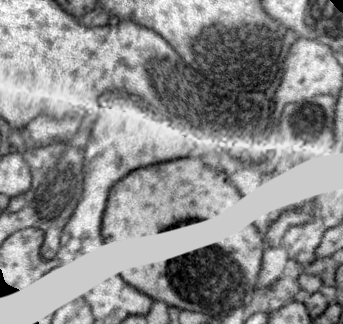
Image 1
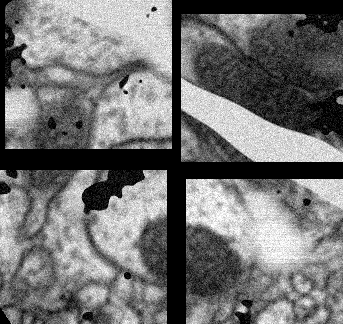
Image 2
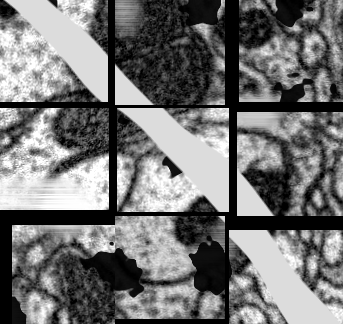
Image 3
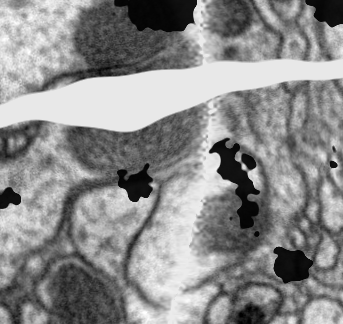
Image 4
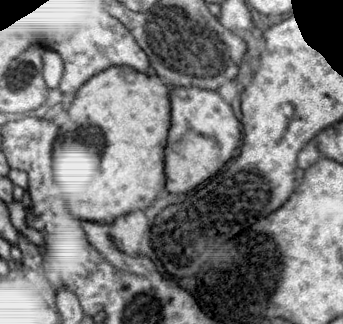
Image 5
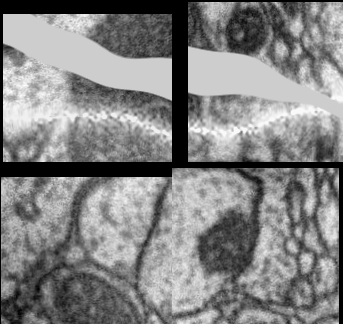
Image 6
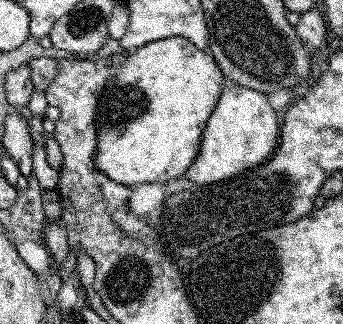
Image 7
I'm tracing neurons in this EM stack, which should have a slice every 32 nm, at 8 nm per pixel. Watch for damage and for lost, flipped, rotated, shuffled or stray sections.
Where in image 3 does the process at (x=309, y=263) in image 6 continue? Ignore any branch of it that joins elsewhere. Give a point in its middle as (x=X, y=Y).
(x=314, y=264)

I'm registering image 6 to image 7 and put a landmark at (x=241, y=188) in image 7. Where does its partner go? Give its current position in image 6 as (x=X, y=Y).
(x=118, y=153)

